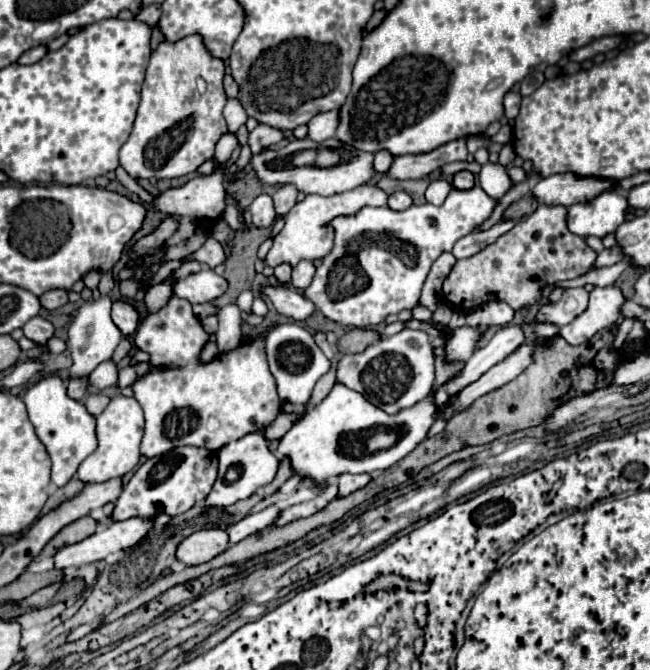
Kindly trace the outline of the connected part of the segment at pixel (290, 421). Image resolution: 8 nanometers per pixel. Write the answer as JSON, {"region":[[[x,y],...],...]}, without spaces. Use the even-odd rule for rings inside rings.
{"region":[[[281,412],[265,430],[265,436],[269,436],[269,440],[281,440],[289,428],[299,422],[303,416],[303,412]]]}

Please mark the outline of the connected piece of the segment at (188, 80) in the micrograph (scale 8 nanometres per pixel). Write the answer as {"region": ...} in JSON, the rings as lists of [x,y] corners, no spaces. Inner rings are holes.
{"region":[[[187,36],[179,42],[161,42],[157,50],[151,54],[151,62],[147,66],[141,102],[135,118],[135,128],[129,140],[123,144],[119,152],[119,162],[131,178],[179,178],[195,172],[203,162],[211,160],[215,154],[215,144],[227,132],[227,124],[223,118],[223,106],[227,102],[223,90],[225,66],[221,60],[209,56],[203,46],[201,36]]]}

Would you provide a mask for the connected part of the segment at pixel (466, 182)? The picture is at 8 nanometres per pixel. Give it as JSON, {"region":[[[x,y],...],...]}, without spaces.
{"region":[[[463,170],[463,172],[457,172],[453,176],[453,188],[457,188],[457,190],[469,190],[473,186],[475,186],[475,176],[471,172]]]}

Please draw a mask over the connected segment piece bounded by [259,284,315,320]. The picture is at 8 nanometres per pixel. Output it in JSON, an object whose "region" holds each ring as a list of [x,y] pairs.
{"region":[[[265,284],[265,286],[259,286],[259,292],[275,304],[275,310],[279,314],[293,318],[293,320],[305,320],[315,310],[315,306],[309,298],[305,298],[299,290],[289,288],[289,286],[281,286],[281,284],[269,286],[269,284]]]}

